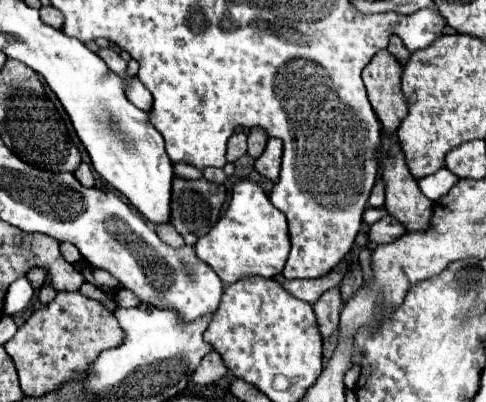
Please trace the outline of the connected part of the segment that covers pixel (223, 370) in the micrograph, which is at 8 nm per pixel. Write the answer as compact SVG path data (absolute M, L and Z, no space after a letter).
M210 352L200 362L200 368L196 368L196 372L192 374L192 382L200 384L200 386L206 386L206 384L214 384L214 382L222 380L228 374L230 372L228 372L226 364L222 362L222 358L218 356L218 352Z

